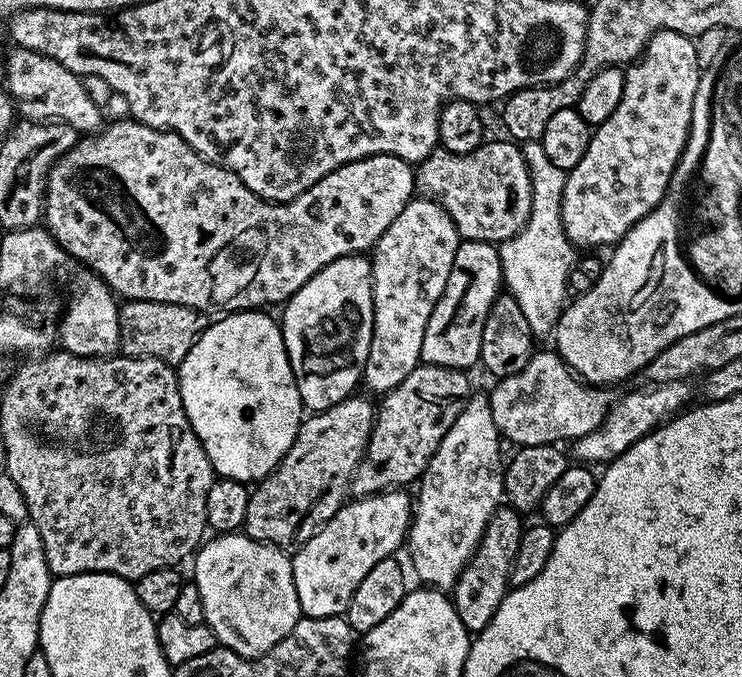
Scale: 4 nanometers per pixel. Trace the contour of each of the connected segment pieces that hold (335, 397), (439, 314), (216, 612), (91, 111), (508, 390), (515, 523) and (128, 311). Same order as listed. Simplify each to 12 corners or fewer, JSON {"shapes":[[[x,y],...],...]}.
{"shapes":[[[372,260],[330,262],[287,300],[284,345],[315,414],[361,383]],[[464,240],[421,361],[472,370],[502,292],[495,244]],[[220,534],[194,556],[204,623],[263,656],[302,619],[291,559]],[[13,47],[6,91],[23,119],[100,131],[101,105],[62,62]],[[537,351],[488,392],[512,446],[590,434],[609,389]],[[497,508],[450,599],[480,632],[510,591],[526,527]],[[120,304],[120,352],[178,366],[210,323],[181,304]]]}

